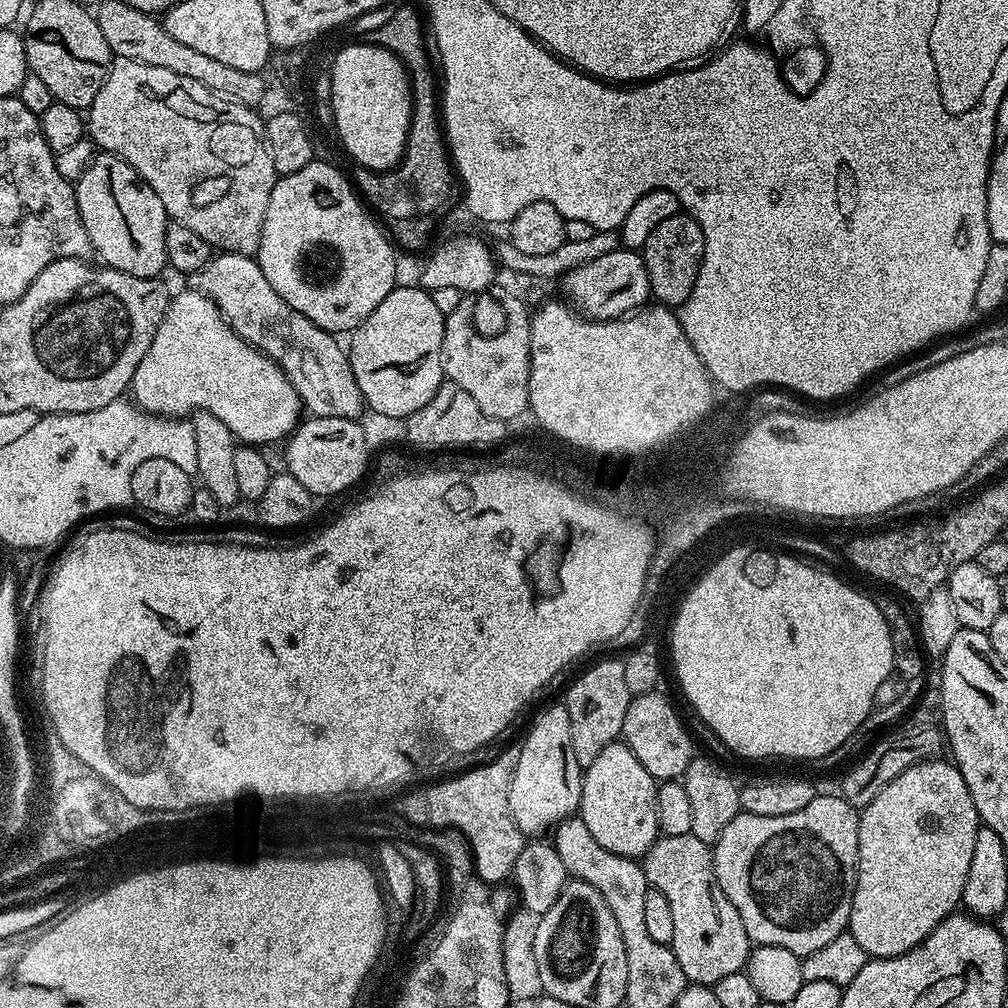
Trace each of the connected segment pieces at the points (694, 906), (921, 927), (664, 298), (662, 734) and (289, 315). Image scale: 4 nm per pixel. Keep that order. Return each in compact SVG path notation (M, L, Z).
M660 834L644 853L642 865L649 889L661 892L666 902L670 902L670 911L674 918L674 938L670 947L674 958L678 958L678 966L682 966L685 981L688 984L711 986L718 982L718 978L726 978L726 974L745 971L750 951L746 926L742 926L742 918L738 918L738 910L734 910L730 898L726 898L726 894L722 894L718 886L710 845L691 834L677 836Z
M922 760L902 770L894 782L878 790L875 798L859 809L856 885L846 930L869 958L885 960L906 954L961 907L970 858L974 858L974 838L978 838L982 823L962 774L955 763L945 760Z
M687 214L666 218L666 222L661 222L651 232L650 238L646 238L642 255L651 299L673 310L679 309L686 298L690 298L690 290L694 290L694 282L698 278L698 270L704 257L702 226Z
M657 690L641 696L633 696L628 704L626 718L622 722L622 740L629 750L646 766L646 770L658 782L680 780L684 771L690 766L694 749L692 736L684 729L676 708Z
M220 252L219 254L213 255L212 259L206 262L206 266L202 266L202 270L195 273L194 284L195 291L201 292L203 296L209 296L210 299L216 303L221 316L223 316L225 322L231 326L231 328L238 333L242 339L248 344L253 344L260 352L267 352L268 357L272 359L280 369L284 372L284 377L289 380L294 386L294 390L300 396L300 403L305 409L309 408L309 413L312 416L325 416L326 418L350 418L351 420L357 419L361 414L360 411L365 411L366 405L364 402L364 395L362 390L358 390L358 382L354 378L354 370L350 366L348 361L348 353L345 345L339 344L337 337L333 333L322 330L318 326L314 326L314 322L310 322L310 318L306 318L306 314L298 314L298 310L294 310L294 306L290 306L285 300L275 292L274 286L270 286L270 282L266 282L266 274L262 274L262 270L255 262L255 259L251 256L243 256L237 252Z

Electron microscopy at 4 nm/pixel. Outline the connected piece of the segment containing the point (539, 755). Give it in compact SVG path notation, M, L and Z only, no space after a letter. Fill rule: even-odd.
M563 703L552 704L532 724L524 744L520 748L518 766L514 766L514 778L510 782L510 814L525 837L540 838L543 832L551 833L556 825L568 817L575 817L582 794L582 769L578 758L574 758L574 742L570 738L570 714Z

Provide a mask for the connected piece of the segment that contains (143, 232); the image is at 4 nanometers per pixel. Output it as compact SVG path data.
M98 154L86 166L82 178L74 181L78 214L82 218L82 226L86 226L86 234L90 234L92 251L101 256L107 267L118 270L122 274L134 274L134 278L151 280L161 275L160 271L168 268L166 258L166 230L170 217L162 206L162 198L150 190L150 186L120 156Z

